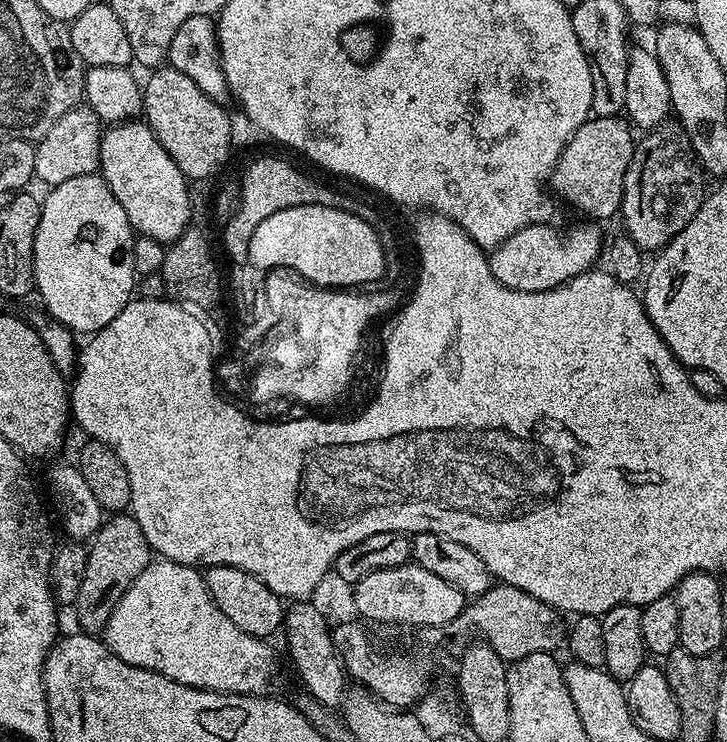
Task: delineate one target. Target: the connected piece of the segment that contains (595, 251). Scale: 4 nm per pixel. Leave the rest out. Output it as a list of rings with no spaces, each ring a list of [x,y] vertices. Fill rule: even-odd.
[[[584,222],[577,228],[552,228],[551,223],[531,224],[506,238],[497,248],[491,249],[488,256],[490,274],[502,286],[510,290],[523,292],[545,292],[573,280],[575,276],[589,271],[592,264],[601,259],[606,236],[600,233],[601,225],[596,222]]]

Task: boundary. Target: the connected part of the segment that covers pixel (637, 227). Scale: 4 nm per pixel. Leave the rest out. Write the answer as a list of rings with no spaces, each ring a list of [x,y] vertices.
[[[669,118],[641,136],[626,170],[618,216],[624,219],[627,236],[645,253],[652,254],[665,248],[694,218],[706,195],[706,173],[686,130],[675,119]]]

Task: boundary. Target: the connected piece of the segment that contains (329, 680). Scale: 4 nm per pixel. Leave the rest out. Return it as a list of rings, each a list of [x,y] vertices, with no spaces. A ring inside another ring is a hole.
[[[311,602],[295,603],[285,611],[286,642],[303,689],[327,708],[339,709],[348,689],[348,678],[332,640],[328,620]]]

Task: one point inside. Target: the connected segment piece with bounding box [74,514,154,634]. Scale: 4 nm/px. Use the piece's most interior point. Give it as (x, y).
(118, 552)

